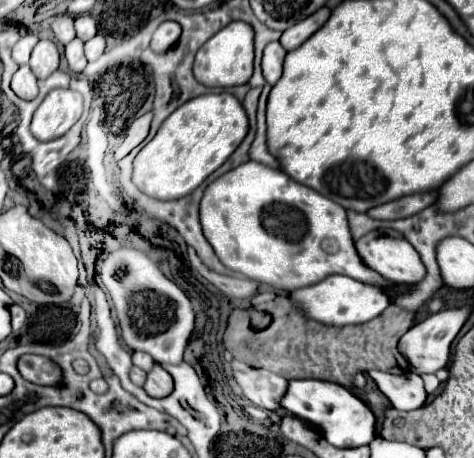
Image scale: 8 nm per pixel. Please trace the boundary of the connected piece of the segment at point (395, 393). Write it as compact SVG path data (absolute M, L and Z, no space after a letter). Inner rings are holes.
M371 370L369 376L377 382L379 390L391 400L391 406L397 410L408 412L417 410L425 404L427 392L423 388L423 380L417 374L389 374L381 370Z

